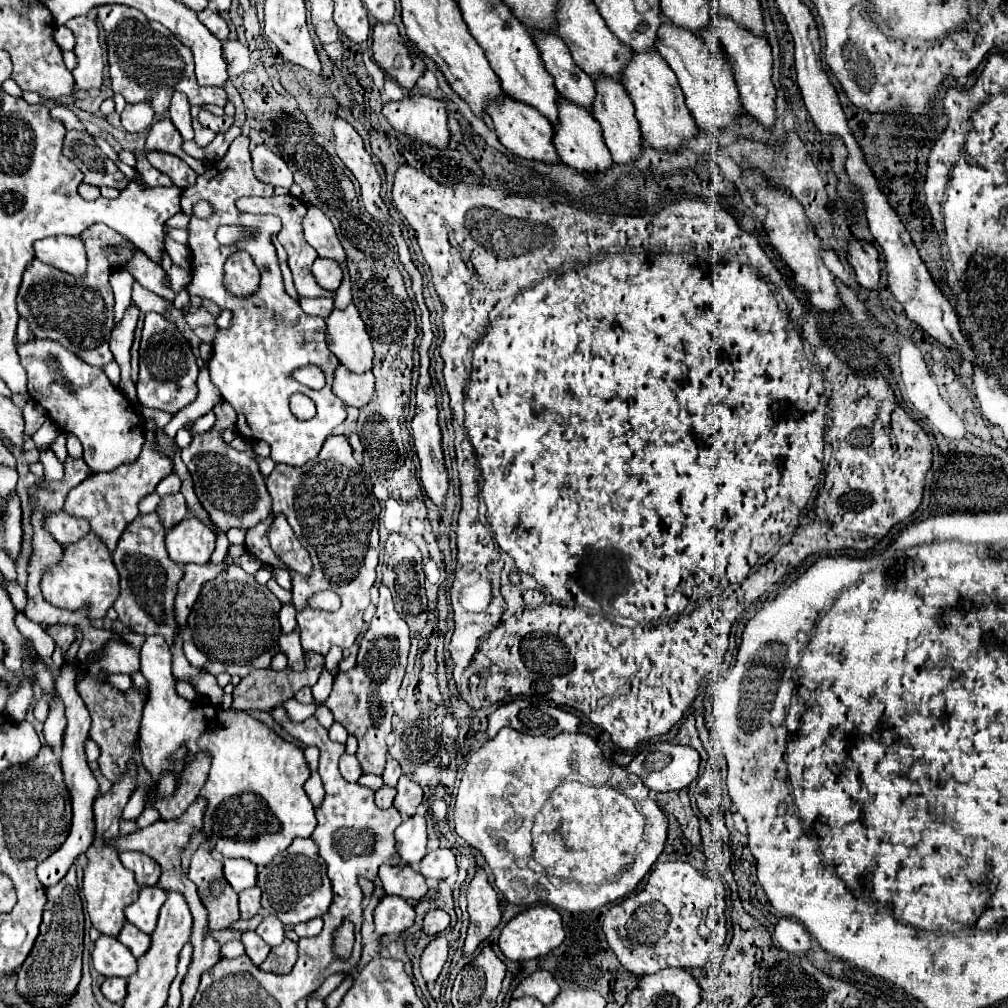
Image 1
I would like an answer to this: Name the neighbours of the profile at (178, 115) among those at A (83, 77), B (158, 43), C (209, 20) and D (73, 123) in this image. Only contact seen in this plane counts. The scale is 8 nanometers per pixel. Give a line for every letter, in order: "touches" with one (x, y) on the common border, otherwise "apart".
A: apart
B: touches (172, 97)
C: apart
D: apart

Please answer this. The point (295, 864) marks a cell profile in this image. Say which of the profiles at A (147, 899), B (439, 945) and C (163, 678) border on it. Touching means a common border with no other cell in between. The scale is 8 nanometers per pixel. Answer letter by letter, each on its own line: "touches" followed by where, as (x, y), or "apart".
A: apart
B: apart
C: touches (284, 849)

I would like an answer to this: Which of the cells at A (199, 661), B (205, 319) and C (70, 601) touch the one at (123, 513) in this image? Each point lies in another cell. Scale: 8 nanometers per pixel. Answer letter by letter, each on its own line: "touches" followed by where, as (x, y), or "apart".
A: apart
B: apart
C: touches (101, 540)

